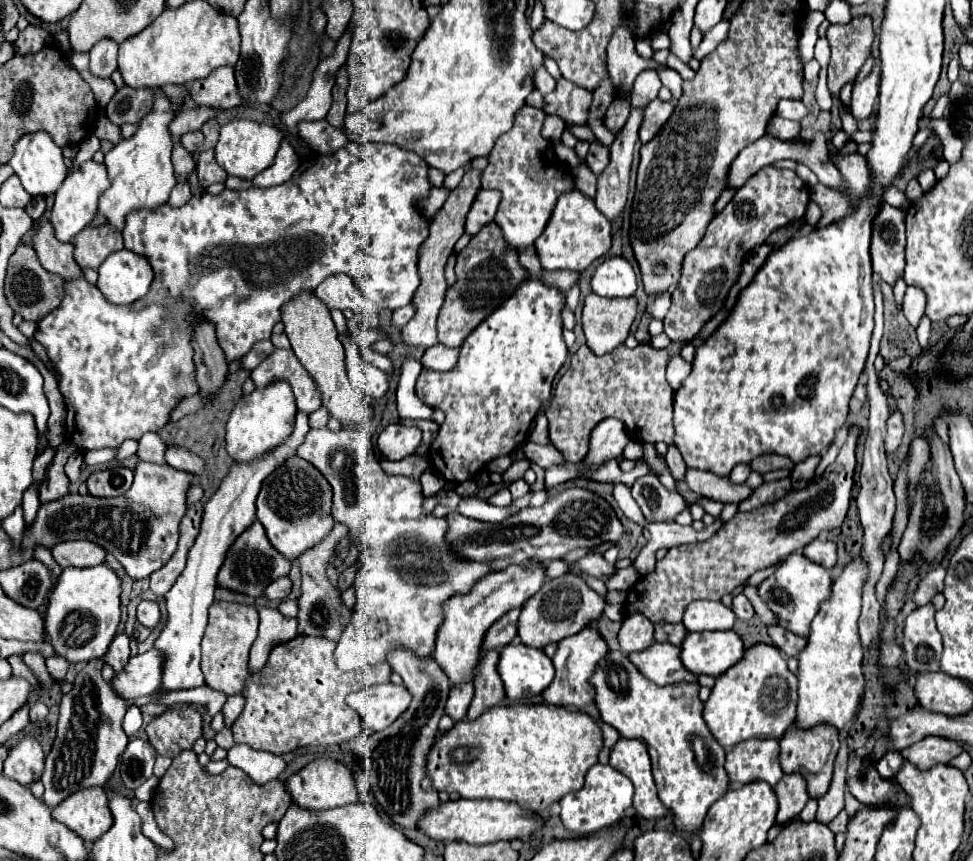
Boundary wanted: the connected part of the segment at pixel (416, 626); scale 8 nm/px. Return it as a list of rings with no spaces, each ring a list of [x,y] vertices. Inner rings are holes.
[[[330,428],[310,430],[310,432],[306,434],[306,440],[298,446],[298,452],[296,452],[300,458],[304,458],[304,460],[308,460],[310,464],[314,464],[314,466],[322,472],[322,476],[330,482],[332,492],[334,492],[334,496],[332,496],[332,518],[334,518],[336,522],[346,524],[346,526],[348,526],[350,544],[352,544],[352,546],[360,546],[360,558],[358,558],[358,560],[360,560],[360,568],[358,568],[356,580],[354,580],[354,588],[356,588],[356,606],[354,606],[352,620],[344,626],[342,636],[340,636],[340,640],[338,640],[338,646],[336,646],[336,650],[334,650],[334,660],[336,660],[338,668],[344,670],[344,672],[358,670],[358,668],[370,668],[370,666],[382,664],[382,662],[386,662],[388,652],[392,652],[394,648],[410,650],[410,652],[416,654],[418,658],[428,658],[428,656],[432,656],[436,632],[438,632],[438,628],[440,628],[440,624],[442,624],[442,604],[444,604],[450,596],[472,592],[474,584],[476,584],[482,576],[488,576],[490,572],[496,572],[494,568],[490,568],[488,562],[472,562],[472,560],[454,556],[454,552],[452,552],[452,548],[450,548],[450,544],[448,544],[448,540],[446,540],[446,520],[444,520],[444,518],[436,518],[432,512],[426,514],[424,508],[422,508],[424,496],[422,496],[422,486],[420,486],[420,482],[418,482],[418,480],[412,480],[412,478],[406,478],[406,476],[388,476],[388,474],[380,468],[380,462],[378,462],[376,454],[374,454],[374,446],[372,446],[372,442],[370,442],[370,432],[364,430],[364,436],[362,436],[360,432],[362,432],[362,430],[358,430],[358,428],[342,428],[342,430],[338,430],[338,432],[332,432]],[[352,442],[364,442],[364,446],[368,448],[368,480],[346,480],[346,478],[352,478],[352,472],[346,474],[346,468],[344,468],[344,460],[348,458],[346,452],[348,452],[348,448],[352,446]]]

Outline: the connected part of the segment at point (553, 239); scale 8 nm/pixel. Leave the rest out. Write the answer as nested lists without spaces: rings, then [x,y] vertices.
[[[566,192],[560,196],[552,218],[542,232],[542,236],[536,240],[536,250],[542,262],[544,270],[572,270],[572,272],[584,272],[594,260],[604,256],[612,246],[610,236],[610,220],[598,212],[594,200],[586,198],[582,192]]]

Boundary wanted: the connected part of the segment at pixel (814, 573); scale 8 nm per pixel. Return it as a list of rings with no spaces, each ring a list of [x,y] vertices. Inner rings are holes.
[[[794,552],[780,564],[780,568],[770,578],[766,578],[758,586],[758,592],[760,592],[760,598],[768,604],[768,608],[778,616],[780,626],[794,632],[796,636],[808,638],[812,618],[818,614],[820,604],[830,598],[832,578],[826,568],[822,568],[820,564],[812,564],[806,556],[802,556],[800,552]]]

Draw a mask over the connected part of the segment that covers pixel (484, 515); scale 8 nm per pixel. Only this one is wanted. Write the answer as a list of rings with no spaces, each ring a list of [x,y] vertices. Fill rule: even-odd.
[[[462,498],[462,502],[458,504],[458,512],[468,518],[490,522],[490,524],[498,524],[504,518],[508,518],[508,508],[496,508],[480,498]]]

